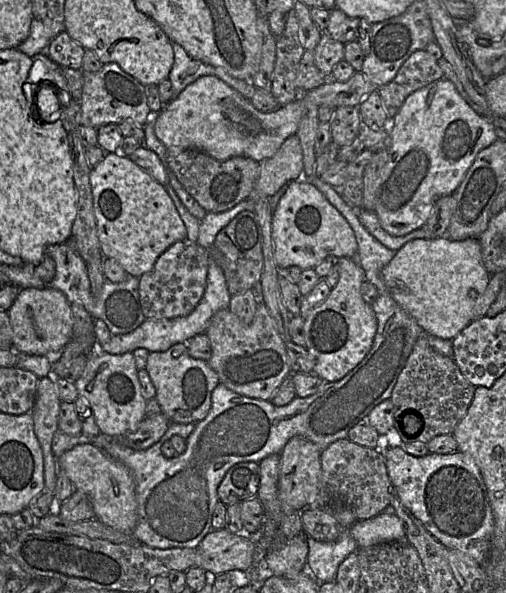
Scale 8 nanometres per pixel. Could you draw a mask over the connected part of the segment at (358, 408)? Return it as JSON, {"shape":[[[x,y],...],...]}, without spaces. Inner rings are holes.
{"shape":[[[315,174],[309,176],[308,183],[316,187],[347,220],[358,244],[357,261],[365,271],[365,281],[377,288],[378,296],[372,304],[377,319],[373,345],[364,359],[342,379],[324,382],[315,394],[296,396],[285,406],[242,396],[219,383],[212,392],[211,409],[203,420],[188,424],[171,423],[160,440],[146,450],[125,447],[118,443],[116,437],[102,433],[71,436],[58,429],[52,440],[56,459],[78,444],[91,444],[130,469],[135,482],[138,512],[138,522],[131,535],[141,544],[158,549],[196,549],[212,530],[212,517],[219,501],[217,490],[232,466],[241,462],[259,463],[271,454],[280,454],[294,436],[306,438],[321,450],[336,440],[347,438],[354,425],[366,418],[375,406],[390,398],[416,340],[424,334],[415,319],[391,297],[382,280],[382,269],[396,251],[384,246],[366,230],[359,220],[358,210],[349,206],[330,184]],[[174,435],[186,439],[186,450],[168,459],[163,456],[161,448]]]}

